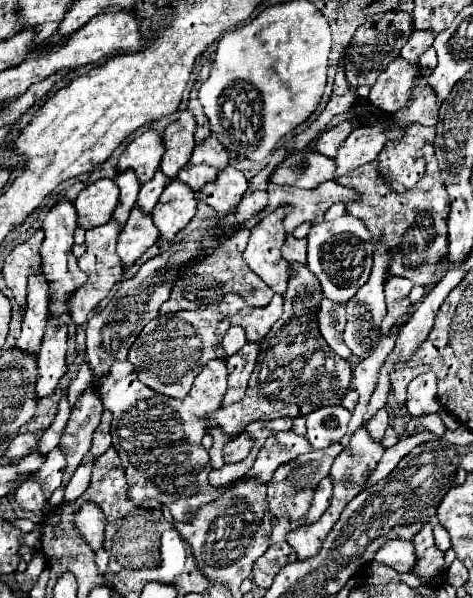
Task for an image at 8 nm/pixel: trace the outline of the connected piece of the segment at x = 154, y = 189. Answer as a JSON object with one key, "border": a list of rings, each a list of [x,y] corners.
{"border":[[[157,170],[155,176],[153,176],[147,184],[141,186],[141,190],[139,190],[139,198],[137,198],[137,204],[141,206],[143,212],[149,214],[149,212],[155,208],[159,196],[161,196],[165,184],[167,184],[167,180],[169,180],[169,178],[167,178],[161,170]]]}

